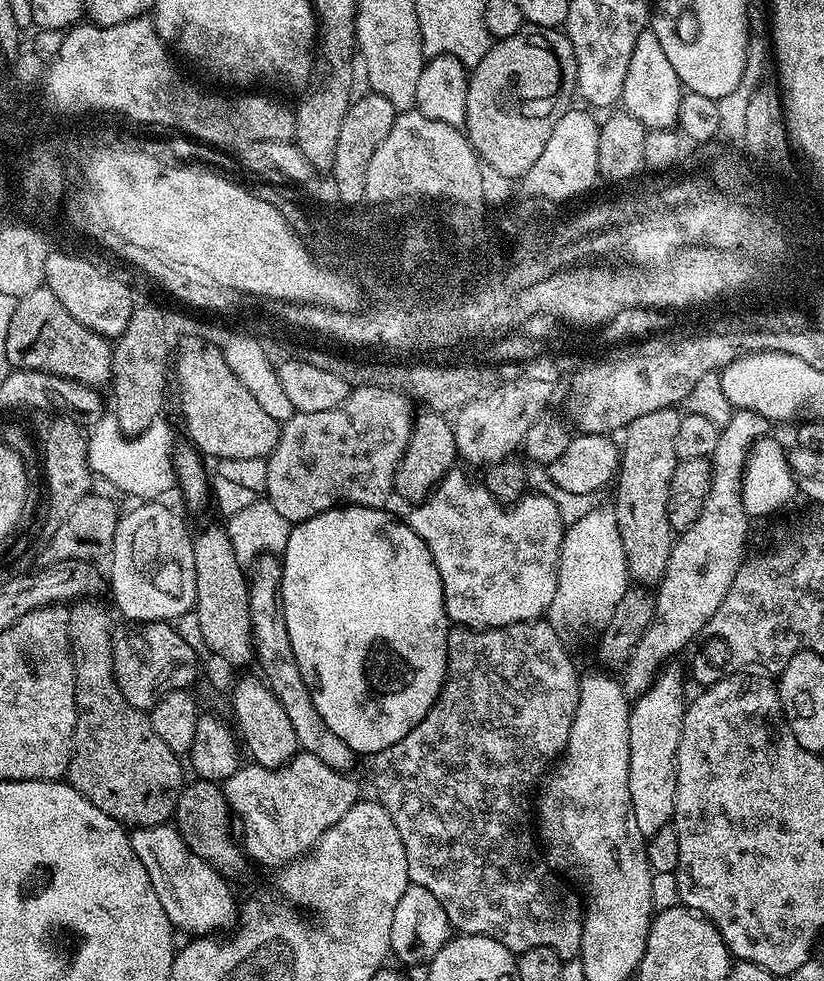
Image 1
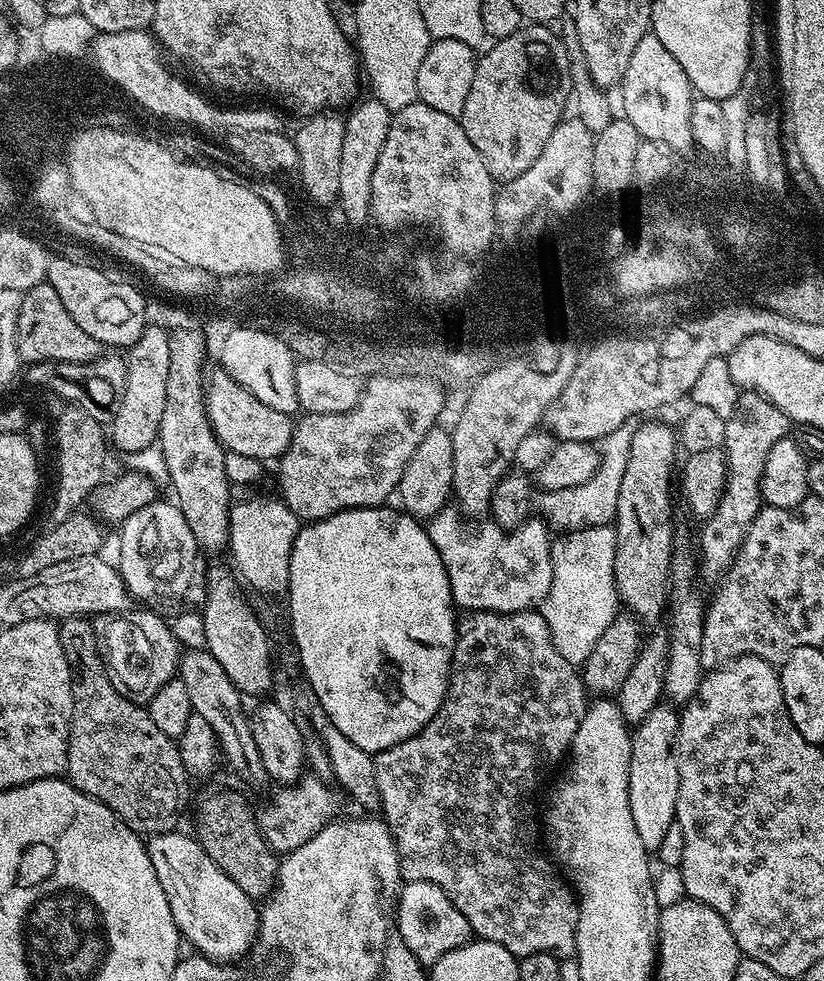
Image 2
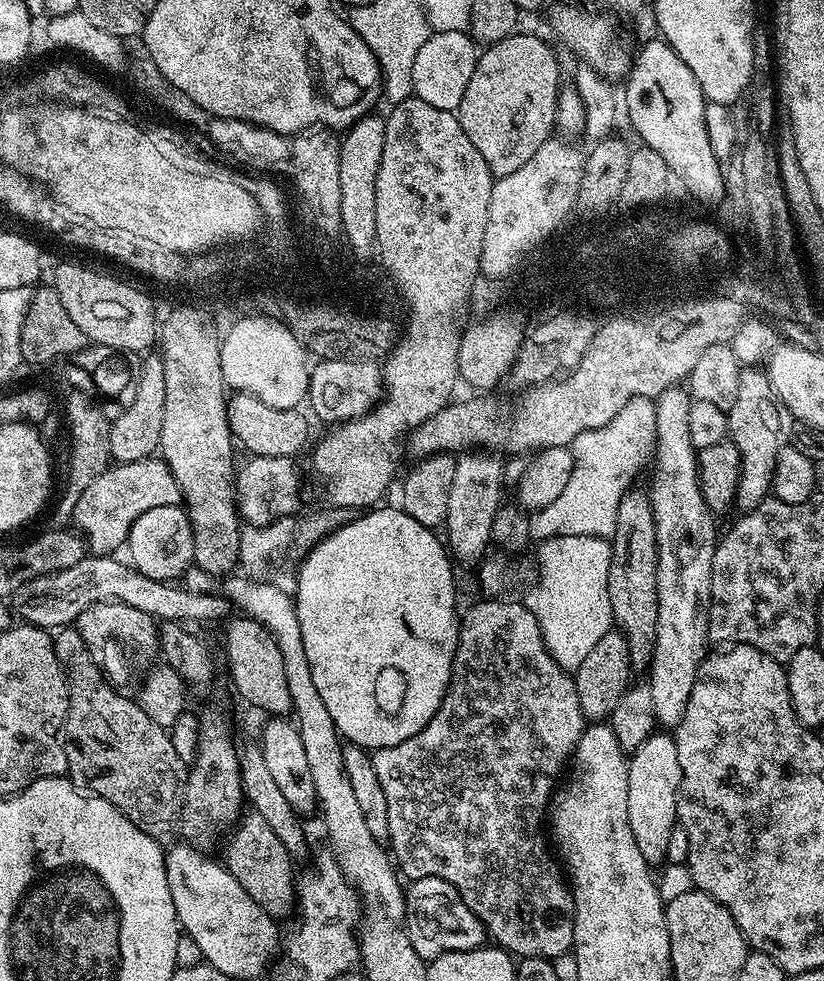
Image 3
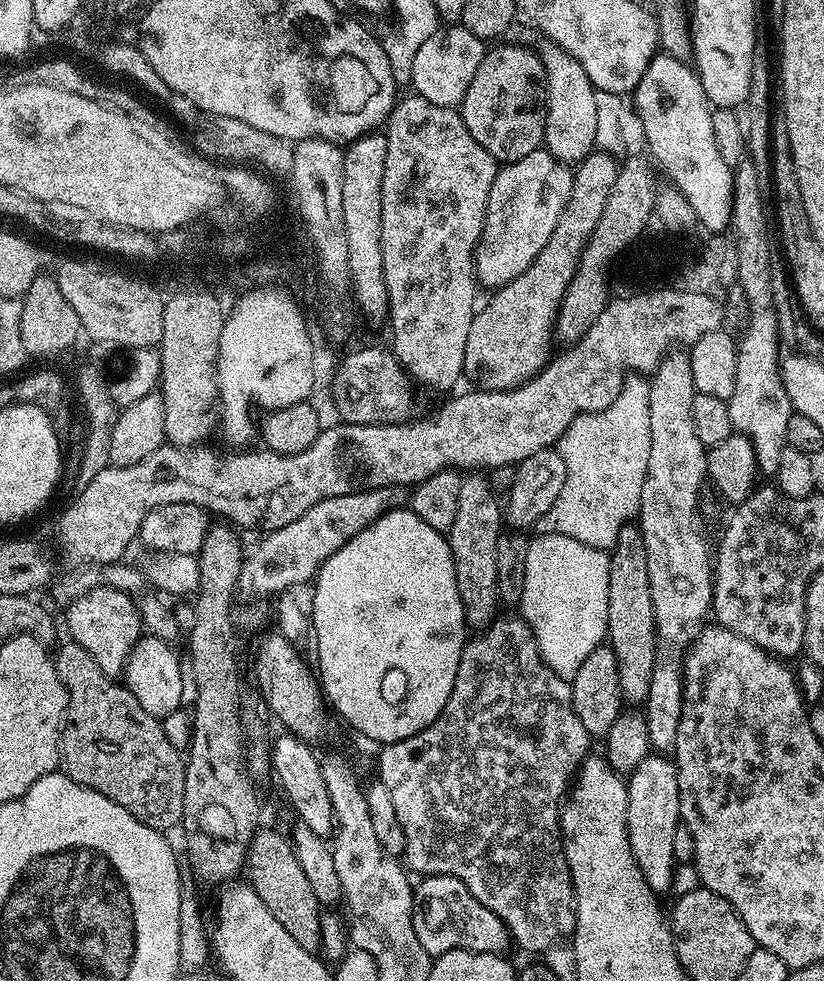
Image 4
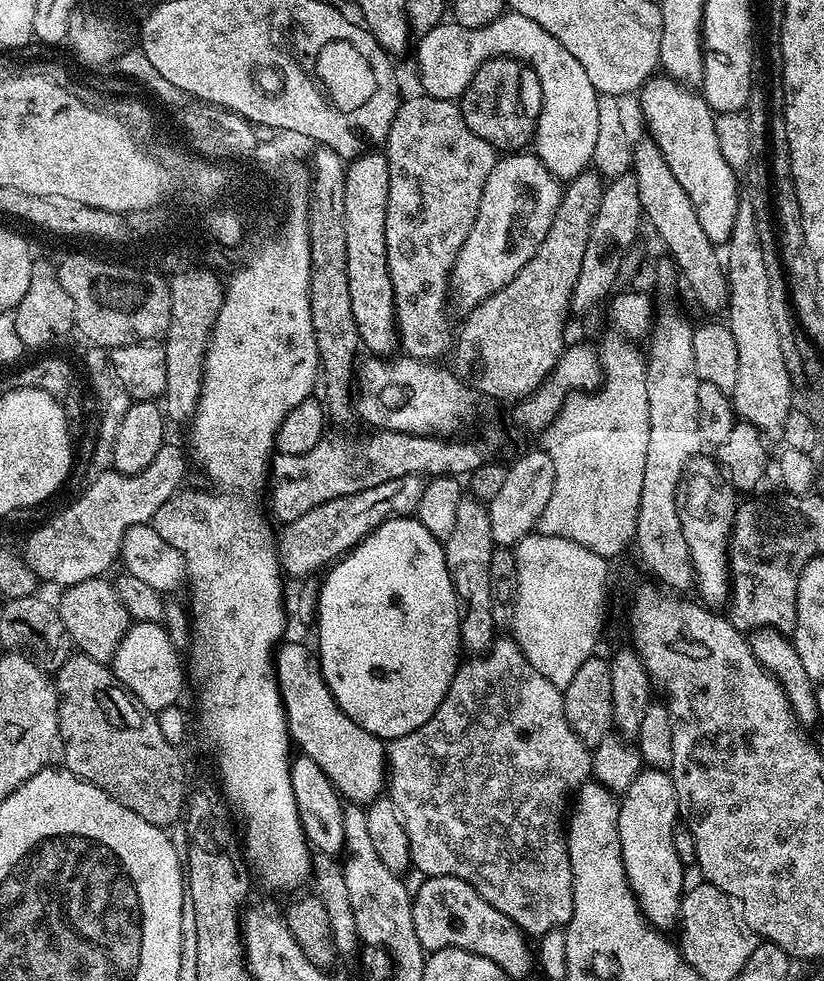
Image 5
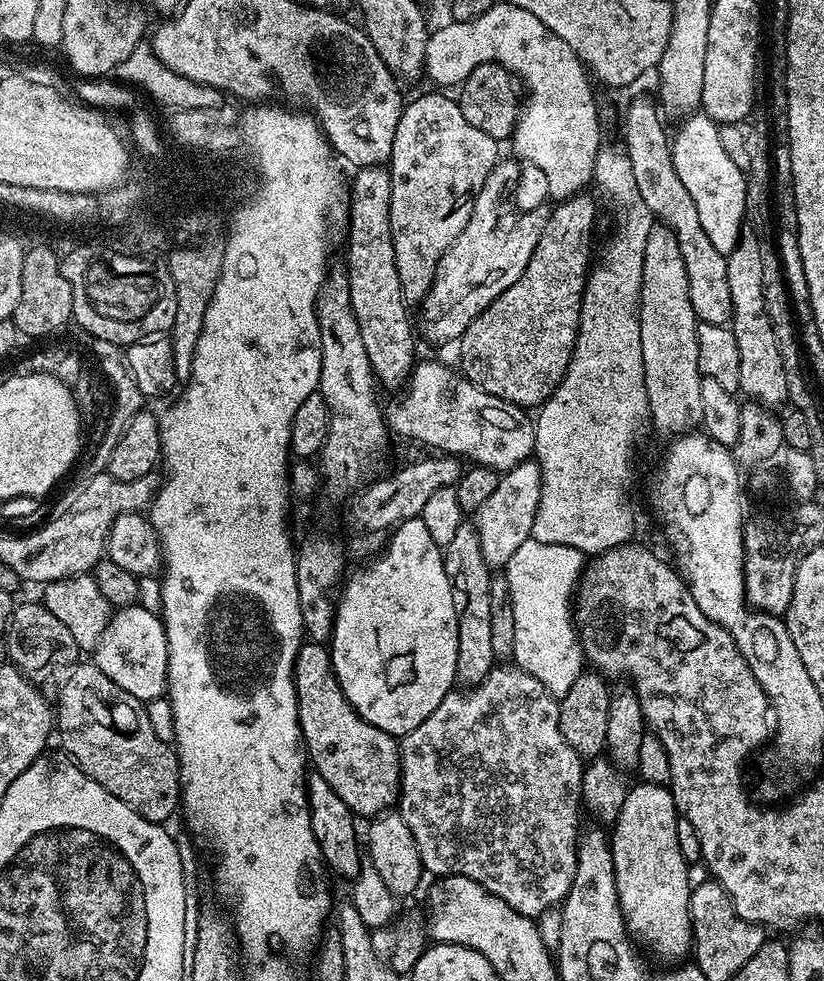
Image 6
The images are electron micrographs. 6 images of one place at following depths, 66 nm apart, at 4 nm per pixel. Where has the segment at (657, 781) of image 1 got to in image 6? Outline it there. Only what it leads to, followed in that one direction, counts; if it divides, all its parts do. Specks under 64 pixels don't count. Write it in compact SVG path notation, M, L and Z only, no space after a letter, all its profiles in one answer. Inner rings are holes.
M636 782L629 787L626 798L622 802L622 810L616 815L614 827L610 832L610 843L612 846L612 861L614 862L614 870L616 871L616 889L618 890L618 898L620 899L620 908L623 910L624 920L628 924L628 931L641 945L645 944L654 955L660 960L680 960L683 961L684 955L692 952L692 919L690 918L690 898L692 897L692 887L687 881L687 872L689 868L688 861L682 858L682 850L678 850L678 830L676 822L678 813L676 803L672 797L671 791L663 784L646 784Z

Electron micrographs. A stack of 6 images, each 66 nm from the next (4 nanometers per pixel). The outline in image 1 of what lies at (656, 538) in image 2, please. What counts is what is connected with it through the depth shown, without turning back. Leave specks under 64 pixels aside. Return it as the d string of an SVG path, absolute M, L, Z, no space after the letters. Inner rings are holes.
M675 407L654 410L635 418L623 429L620 466L614 477L616 521L626 550L628 575L637 585L656 586L664 577L674 543L674 531L667 517L667 495L678 461L674 450L681 413Z

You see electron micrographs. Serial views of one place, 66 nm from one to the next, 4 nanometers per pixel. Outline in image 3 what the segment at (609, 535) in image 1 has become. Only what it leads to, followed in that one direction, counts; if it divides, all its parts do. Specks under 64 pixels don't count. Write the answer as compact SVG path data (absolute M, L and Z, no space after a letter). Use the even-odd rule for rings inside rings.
M591 534L549 536L552 537L542 541L536 552L540 577L529 590L526 603L534 618L538 618L542 638L554 662L565 672L574 674L602 639L602 634L614 628L608 589L612 545L607 539Z

